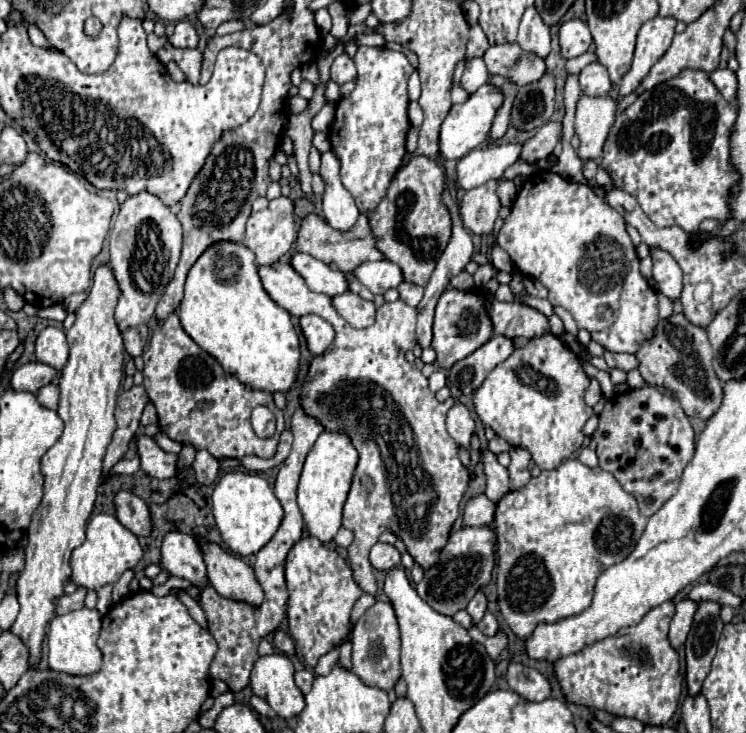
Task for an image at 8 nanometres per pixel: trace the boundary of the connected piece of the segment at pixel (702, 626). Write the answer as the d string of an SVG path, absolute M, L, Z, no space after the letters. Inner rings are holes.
M700 602L694 626L686 640L686 682L690 696L698 696L702 690L702 682L710 672L722 628L720 604Z

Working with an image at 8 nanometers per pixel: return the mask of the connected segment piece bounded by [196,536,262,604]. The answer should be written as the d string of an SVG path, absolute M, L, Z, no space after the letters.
M196 536L198 546L204 556L208 582L224 598L248 600L248 604L260 604L262 592L260 584L252 576L252 568L244 564L238 556L222 550L218 544Z

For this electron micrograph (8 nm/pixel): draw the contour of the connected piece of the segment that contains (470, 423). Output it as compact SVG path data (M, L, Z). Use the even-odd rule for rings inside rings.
M454 404L446 416L448 434L456 440L456 444L470 450L470 438L474 434L474 420L464 404Z

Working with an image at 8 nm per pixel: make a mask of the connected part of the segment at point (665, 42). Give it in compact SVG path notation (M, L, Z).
M656 16L654 20L648 20L640 28L632 66L622 76L618 90L616 90L620 98L632 94L640 86L640 82L646 78L650 68L666 54L670 42L672 42L672 36L674 36L674 26L676 26L674 18Z

